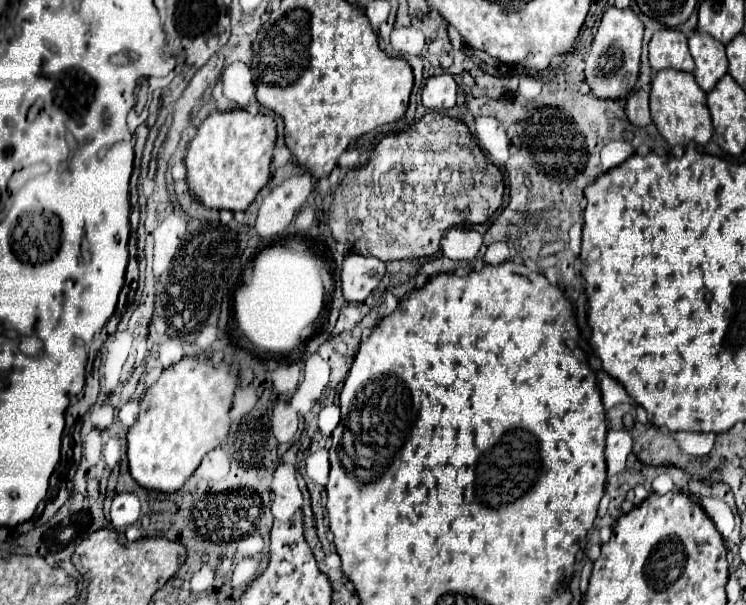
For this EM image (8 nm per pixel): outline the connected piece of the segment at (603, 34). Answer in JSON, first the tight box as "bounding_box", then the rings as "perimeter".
{"bounding_box":[583,8,643,100],"perimeter":[[[609,8],[603,14],[593,44],[589,48],[589,54],[585,58],[585,70],[583,70],[585,82],[589,84],[593,96],[601,100],[621,100],[635,88],[639,76],[641,40],[643,40],[643,22],[637,18],[633,10]]]}

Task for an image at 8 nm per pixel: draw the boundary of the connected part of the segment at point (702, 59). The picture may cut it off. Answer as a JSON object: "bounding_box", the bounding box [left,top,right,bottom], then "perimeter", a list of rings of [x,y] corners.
{"bounding_box":[689,32,727,92],"perimeter":[[[695,32],[689,38],[689,50],[695,60],[695,80],[705,90],[711,92],[715,84],[727,74],[727,56],[725,46],[713,40],[709,34]]]}

